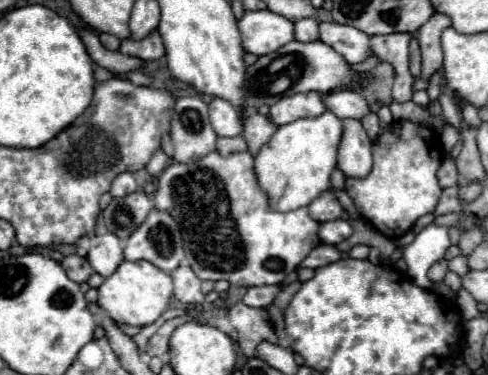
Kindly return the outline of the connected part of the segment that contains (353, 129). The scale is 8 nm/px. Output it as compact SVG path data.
M357 119L343 121L343 137L339 143L337 167L351 179L363 179L371 171L371 141Z

